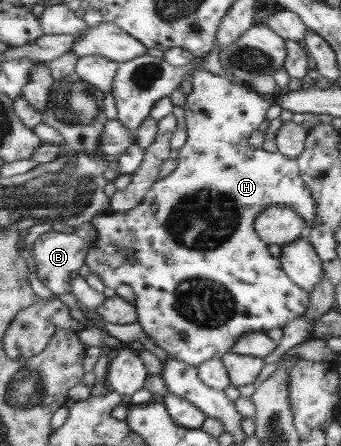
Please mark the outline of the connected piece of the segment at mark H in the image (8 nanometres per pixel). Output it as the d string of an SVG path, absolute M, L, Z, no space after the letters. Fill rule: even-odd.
M199 68L194 73L191 82L192 92L188 94L188 99L184 106L188 139L185 146L178 151L178 167L169 176L160 178L155 182L137 208L124 213L114 212L113 210L100 212L93 218L92 223L97 229L99 240L95 242L95 246L90 246L86 262L90 273L99 275L109 289L116 290L122 285L131 285L136 296L138 322L141 323L149 338L169 355L198 367L206 360L211 360L212 358L222 359L225 355L231 353L232 348L241 336L254 332L265 332L266 330L273 330L273 328L281 329L283 326L287 326L291 320L295 320L295 318L299 318L299 316L303 316L309 311L312 304L309 291L299 288L284 272L279 258L271 256L269 245L256 232L256 220L261 212L267 210L271 205L287 206L304 217L309 224L307 226L307 232L309 232L311 224L318 220L318 208L311 189L305 184L304 177L300 175L298 159L286 157L279 151L267 152L262 148L257 149L249 146L251 134L267 120L267 112L269 112L269 108L274 103L271 97L262 95L255 90L253 91L246 83L236 82L234 79L228 80L202 68Z

